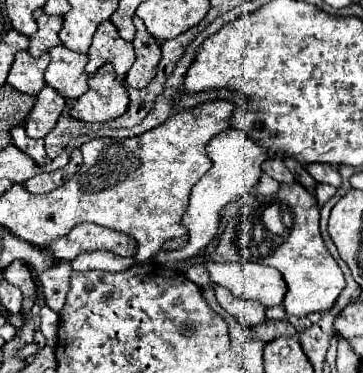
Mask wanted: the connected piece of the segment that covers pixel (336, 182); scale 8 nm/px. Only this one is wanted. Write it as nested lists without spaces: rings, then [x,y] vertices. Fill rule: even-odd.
[[[309,164],[307,172],[321,184],[331,184],[335,188],[341,186],[341,176],[335,168],[331,168],[329,164]]]

